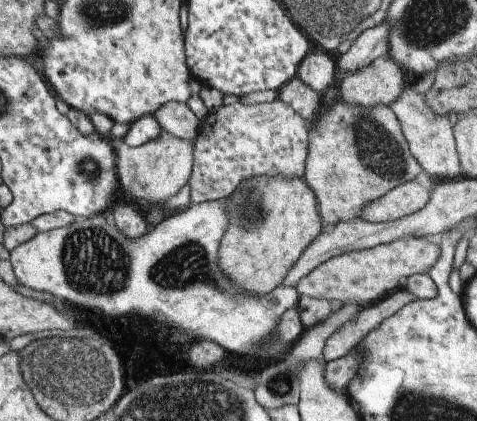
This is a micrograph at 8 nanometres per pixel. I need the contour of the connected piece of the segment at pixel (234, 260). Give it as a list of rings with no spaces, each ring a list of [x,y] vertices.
[[[258,176],[253,180],[248,180],[247,182],[242,182],[241,185],[232,193],[232,195],[226,197],[229,199],[229,204],[227,205],[228,212],[228,225],[220,238],[217,247],[217,266],[221,269],[221,272],[225,274],[226,279],[229,279],[239,288],[245,289],[247,294],[252,296],[261,296],[265,293],[271,291],[275,287],[281,285],[285,279],[286,272],[294,265],[294,262],[298,259],[298,256],[303,252],[303,249],[308,247],[308,244],[321,232],[322,223],[319,216],[319,211],[316,211],[316,198],[309,187],[306,187],[306,183],[303,178],[287,180],[279,176],[278,178],[267,178]]]

